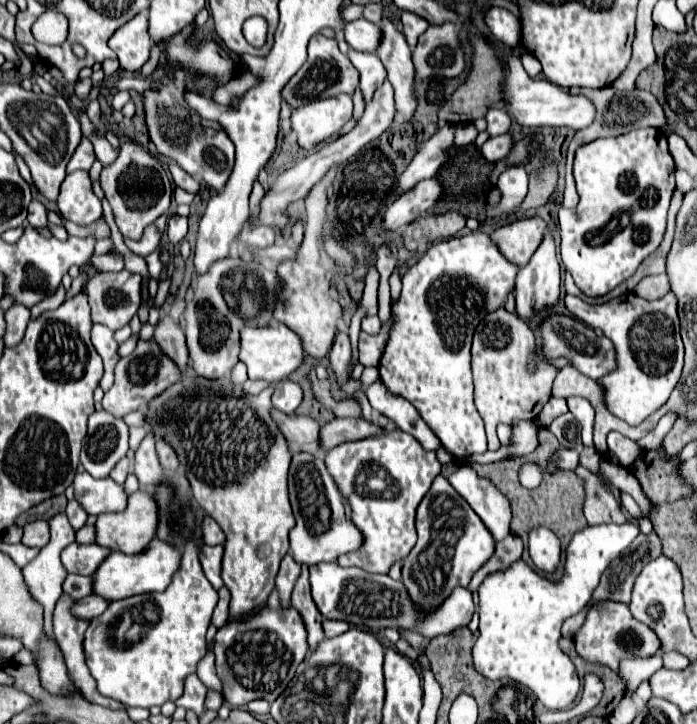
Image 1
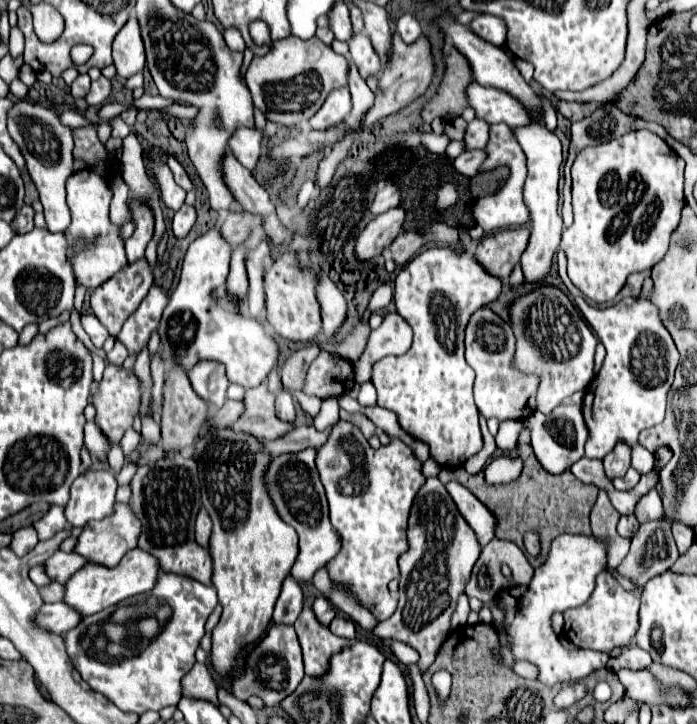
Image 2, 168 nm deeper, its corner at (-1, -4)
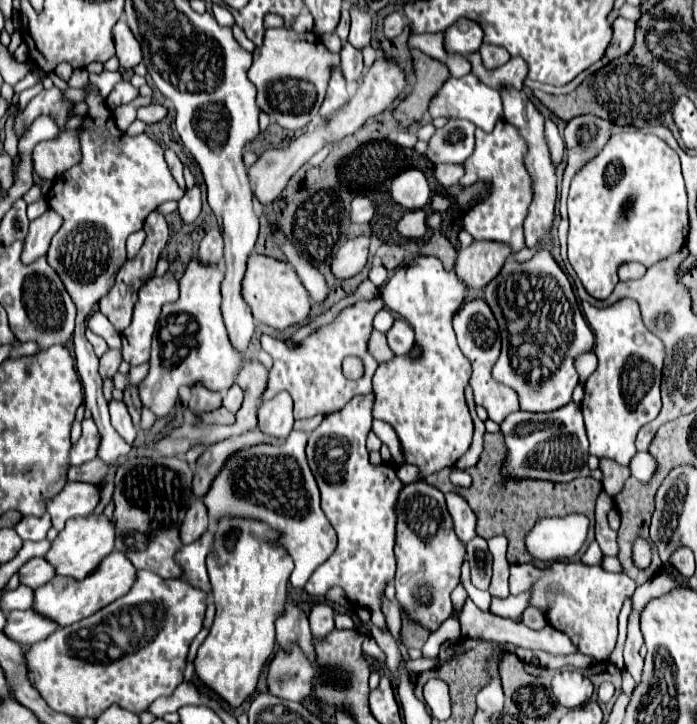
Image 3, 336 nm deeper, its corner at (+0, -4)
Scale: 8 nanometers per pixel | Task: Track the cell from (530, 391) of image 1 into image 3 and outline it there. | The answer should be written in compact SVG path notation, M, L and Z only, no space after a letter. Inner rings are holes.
M470 300L470 302L462 304L460 312L456 312L456 316L454 316L454 332L458 336L458 346L460 346L462 354L472 362L470 386L474 390L474 400L478 406L486 408L490 420L500 424L508 414L518 412L520 404L518 404L518 394L512 388L508 388L492 378L492 366L496 364L496 360L500 356L500 328L498 328L496 318L494 318L492 310L488 308L488 304L484 300Z

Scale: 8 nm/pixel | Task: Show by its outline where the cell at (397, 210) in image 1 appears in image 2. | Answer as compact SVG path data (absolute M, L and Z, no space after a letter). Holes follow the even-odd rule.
M391 208L385 214L371 220L365 230L357 236L355 256L359 262L367 262L379 256L399 234L405 220L405 212L401 208Z

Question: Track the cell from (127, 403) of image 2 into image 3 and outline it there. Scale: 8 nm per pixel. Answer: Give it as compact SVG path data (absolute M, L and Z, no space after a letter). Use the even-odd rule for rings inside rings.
M88 418L88 420L82 422L82 436L80 436L80 440L72 446L70 464L72 464L72 466L80 466L80 464L84 464L84 462L94 460L96 454L98 454L98 448L100 448L98 428L96 428L94 420Z

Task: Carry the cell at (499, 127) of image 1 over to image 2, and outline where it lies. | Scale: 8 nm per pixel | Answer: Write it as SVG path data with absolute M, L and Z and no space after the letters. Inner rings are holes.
M473 120L467 124L467 130L465 130L465 138L463 138L463 144L465 144L465 150L481 150L485 148L489 140L489 124L483 122L483 120Z

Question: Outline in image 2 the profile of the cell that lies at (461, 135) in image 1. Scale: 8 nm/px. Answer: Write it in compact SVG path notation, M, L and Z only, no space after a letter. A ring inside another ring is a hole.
M421 132L419 138L421 138L421 146L425 146L429 152L435 152L435 154L443 154L449 144L449 140L445 136L439 136L433 132Z

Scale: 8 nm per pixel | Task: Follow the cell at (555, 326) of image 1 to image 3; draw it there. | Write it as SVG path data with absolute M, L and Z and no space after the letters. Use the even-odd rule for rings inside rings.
M548 250L536 252L528 262L514 262L514 258L508 258L500 274L486 286L484 298L488 306L492 308L500 334L502 334L502 354L498 362L492 368L492 376L514 388L520 396L520 408L528 412L552 412L572 400L572 390L578 384L578 372L574 366L574 360L580 354L592 352L594 348L594 334L584 320L576 298L572 294L572 286L566 278L566 274L560 270L560 266L554 262Z

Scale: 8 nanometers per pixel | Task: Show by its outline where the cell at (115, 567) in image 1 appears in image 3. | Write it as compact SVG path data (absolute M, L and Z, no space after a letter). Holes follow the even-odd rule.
M112 552L112 556L106 556L104 564L100 564L100 568L96 568L96 572L88 574L84 580L74 580L70 576L56 576L52 584L36 588L32 608L42 616L48 616L50 620L58 622L60 626L70 626L82 618L96 614L98 610L118 600L120 596L128 594L134 582L136 582L136 568L128 560L128 556L122 552Z

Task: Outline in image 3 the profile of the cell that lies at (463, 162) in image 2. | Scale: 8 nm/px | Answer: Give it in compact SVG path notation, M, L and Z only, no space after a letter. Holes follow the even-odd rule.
M438 164L434 168L434 176L444 188L450 188L458 184L458 180L464 176L464 166L462 164Z

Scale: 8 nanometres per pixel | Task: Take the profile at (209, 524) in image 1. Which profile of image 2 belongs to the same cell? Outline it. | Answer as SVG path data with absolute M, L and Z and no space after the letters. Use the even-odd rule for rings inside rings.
M201 508L199 514L197 514L197 522L195 522L195 540L203 548L207 548L209 546L209 536L211 536L211 518L209 518L207 510Z

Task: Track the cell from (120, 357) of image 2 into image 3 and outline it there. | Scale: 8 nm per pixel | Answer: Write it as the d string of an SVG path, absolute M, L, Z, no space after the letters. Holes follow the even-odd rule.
M108 350L100 358L100 376L102 378L112 378L118 372L120 362L122 362L122 352L120 350Z

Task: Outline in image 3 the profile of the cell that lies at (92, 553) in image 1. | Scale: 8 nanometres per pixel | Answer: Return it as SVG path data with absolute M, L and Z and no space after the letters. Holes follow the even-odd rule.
M32 558L18 570L18 574L20 574L20 584L26 584L30 588L40 588L56 576L56 568L46 558Z

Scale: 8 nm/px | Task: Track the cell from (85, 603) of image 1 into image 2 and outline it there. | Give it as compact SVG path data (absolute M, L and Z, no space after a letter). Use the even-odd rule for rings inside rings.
M55 602L55 604L43 604L35 614L35 622L47 632L61 634L75 628L81 622L81 616L77 610L65 606L63 602Z

